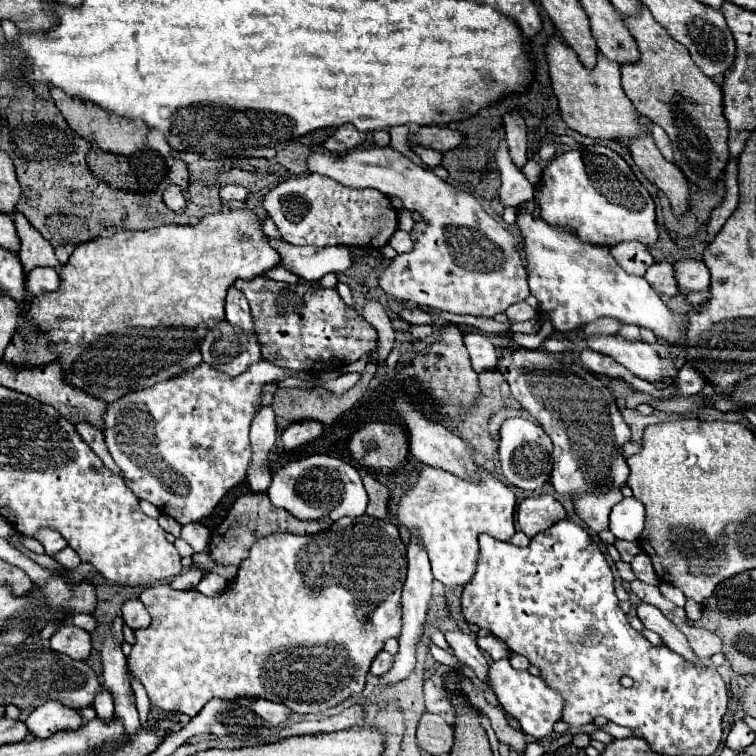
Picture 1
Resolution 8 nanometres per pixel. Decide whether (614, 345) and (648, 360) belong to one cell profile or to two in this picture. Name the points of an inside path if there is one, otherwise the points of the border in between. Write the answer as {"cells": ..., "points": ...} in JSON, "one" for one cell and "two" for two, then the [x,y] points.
{"cells":"one","points":[[634,354],[640,361]]}

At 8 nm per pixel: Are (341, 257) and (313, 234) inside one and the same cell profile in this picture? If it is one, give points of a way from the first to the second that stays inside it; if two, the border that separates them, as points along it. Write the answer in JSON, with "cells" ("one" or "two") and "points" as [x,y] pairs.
{"cells":"two","points":[[282,239],[285,242],[288,242],[289,244],[294,244],[302,247],[308,245],[317,246],[317,248],[326,248],[331,246],[349,247]]}

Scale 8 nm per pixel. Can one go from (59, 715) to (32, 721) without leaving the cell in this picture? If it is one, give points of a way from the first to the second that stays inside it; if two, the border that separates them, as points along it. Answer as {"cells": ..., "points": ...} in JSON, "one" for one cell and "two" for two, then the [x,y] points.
{"cells":"one","points":[[46,724]]}

